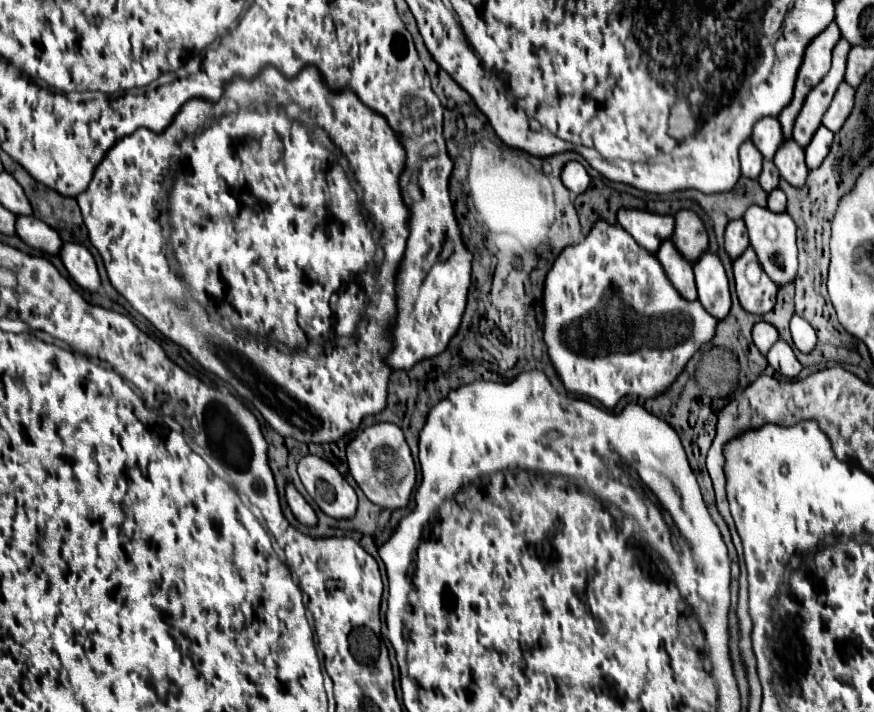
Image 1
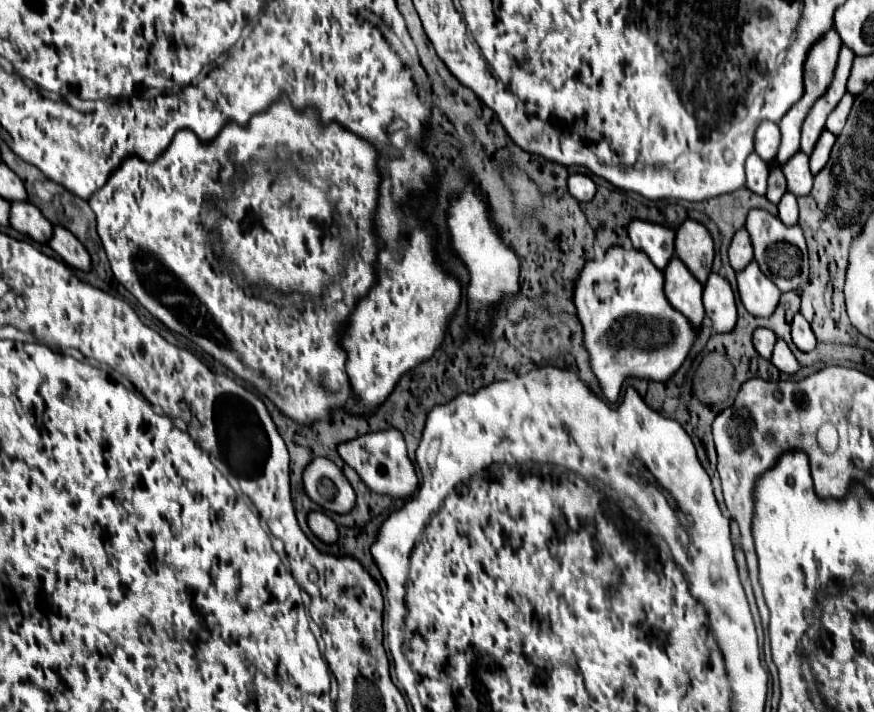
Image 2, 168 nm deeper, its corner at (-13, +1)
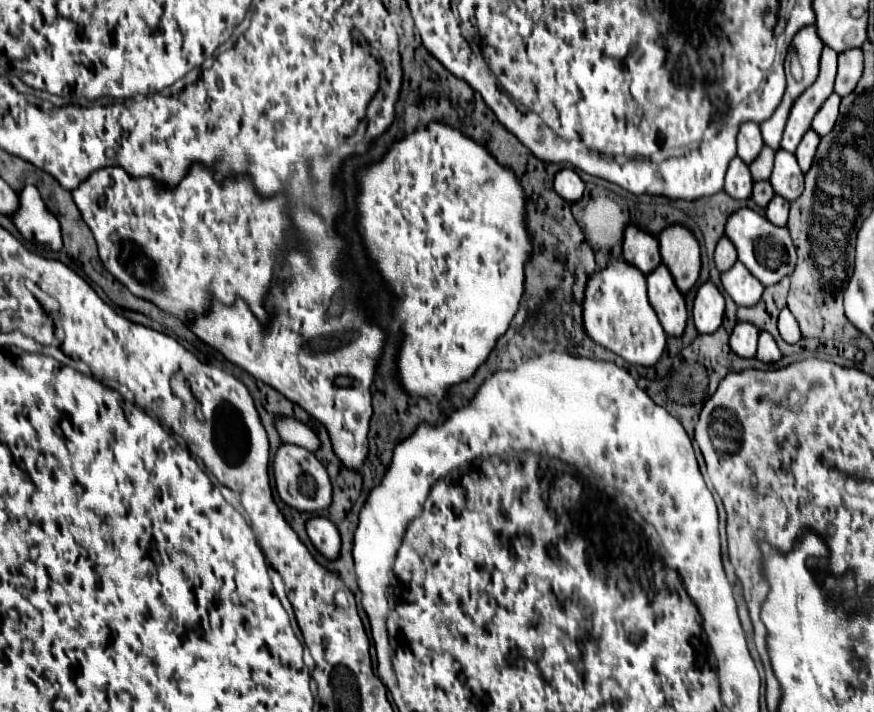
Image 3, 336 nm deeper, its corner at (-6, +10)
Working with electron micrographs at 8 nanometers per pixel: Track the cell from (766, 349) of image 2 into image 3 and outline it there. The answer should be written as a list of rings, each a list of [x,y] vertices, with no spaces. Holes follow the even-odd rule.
[[[738,322],[730,334],[730,348],[736,356],[754,358],[756,356],[756,342],[758,342],[758,328],[748,322]]]

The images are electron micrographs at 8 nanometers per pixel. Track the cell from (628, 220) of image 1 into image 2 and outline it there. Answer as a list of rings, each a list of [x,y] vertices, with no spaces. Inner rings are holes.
[[[633,219],[629,223],[629,237],[633,247],[643,249],[659,269],[665,269],[669,259],[675,255],[673,251],[675,229],[671,227]]]

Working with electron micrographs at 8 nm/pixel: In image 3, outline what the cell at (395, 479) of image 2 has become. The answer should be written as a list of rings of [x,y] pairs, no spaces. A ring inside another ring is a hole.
[[[276,416],[274,418],[274,426],[278,430],[280,442],[282,444],[294,444],[294,446],[302,446],[306,450],[316,450],[320,446],[318,436],[312,432],[312,428],[308,428],[306,424],[302,424],[296,418],[290,416]]]

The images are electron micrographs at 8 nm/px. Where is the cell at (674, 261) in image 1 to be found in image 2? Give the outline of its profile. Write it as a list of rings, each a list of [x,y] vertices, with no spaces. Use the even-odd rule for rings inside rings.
[[[673,257],[665,267],[665,295],[673,307],[691,319],[693,325],[703,321],[703,285],[689,275],[689,269],[681,265],[681,259],[677,257]]]

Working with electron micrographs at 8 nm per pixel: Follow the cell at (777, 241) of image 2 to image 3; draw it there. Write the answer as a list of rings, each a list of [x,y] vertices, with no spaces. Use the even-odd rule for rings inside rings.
[[[742,208],[734,212],[724,228],[724,236],[734,244],[738,252],[738,260],[752,272],[754,278],[758,278],[764,286],[772,286],[780,282],[782,278],[790,276],[796,266],[796,250],[790,238],[788,228],[778,228],[772,222],[768,222],[764,216],[750,208]]]

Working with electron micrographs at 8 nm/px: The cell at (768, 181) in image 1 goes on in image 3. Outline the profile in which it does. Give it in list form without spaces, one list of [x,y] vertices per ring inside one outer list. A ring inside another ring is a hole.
[[[756,182],[754,184],[754,192],[752,192],[752,200],[758,204],[758,206],[766,206],[774,196],[774,190],[770,186],[770,182]]]

